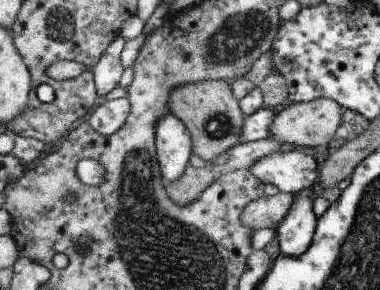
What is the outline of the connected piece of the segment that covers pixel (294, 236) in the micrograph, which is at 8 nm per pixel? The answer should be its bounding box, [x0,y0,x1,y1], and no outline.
[274,187,317,255]

